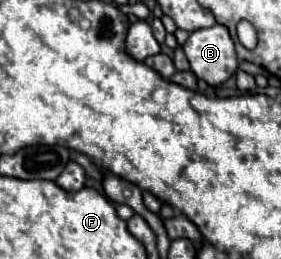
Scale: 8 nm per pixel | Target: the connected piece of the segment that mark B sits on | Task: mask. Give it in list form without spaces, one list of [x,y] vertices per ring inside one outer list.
[[[222,24],[194,30],[182,46],[192,72],[210,86],[226,82],[238,68],[230,32]]]

